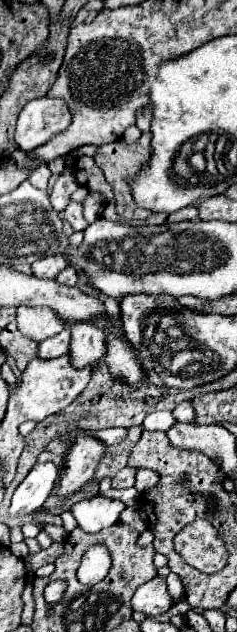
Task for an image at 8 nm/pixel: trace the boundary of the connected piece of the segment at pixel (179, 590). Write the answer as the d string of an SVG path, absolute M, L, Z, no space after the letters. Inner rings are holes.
M170 573L170 575L166 577L166 581L168 581L168 591L170 591L170 595L172 595L172 597L184 595L184 587L182 587L182 581L180 581L180 577L178 577L178 575Z

